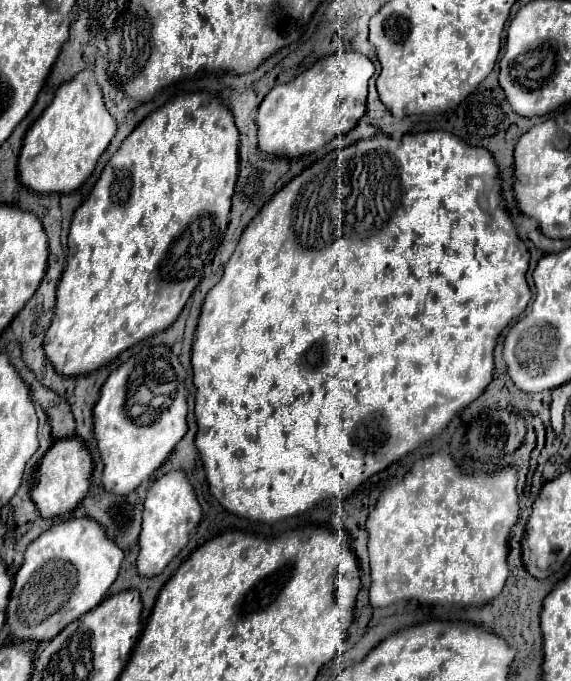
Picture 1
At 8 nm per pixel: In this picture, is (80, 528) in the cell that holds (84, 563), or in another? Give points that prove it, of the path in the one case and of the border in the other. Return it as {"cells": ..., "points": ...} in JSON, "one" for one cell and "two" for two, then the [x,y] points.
{"cells":"one","points":[[70,550]]}

